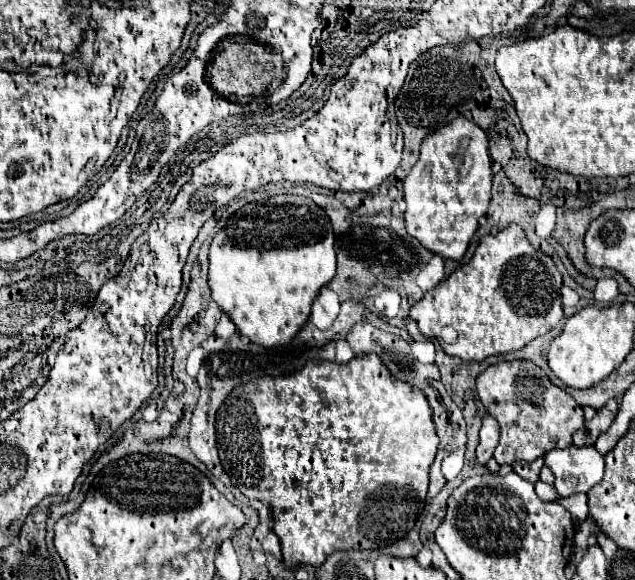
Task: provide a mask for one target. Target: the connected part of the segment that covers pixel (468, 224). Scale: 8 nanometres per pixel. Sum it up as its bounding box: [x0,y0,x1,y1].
[404,118,492,260]

